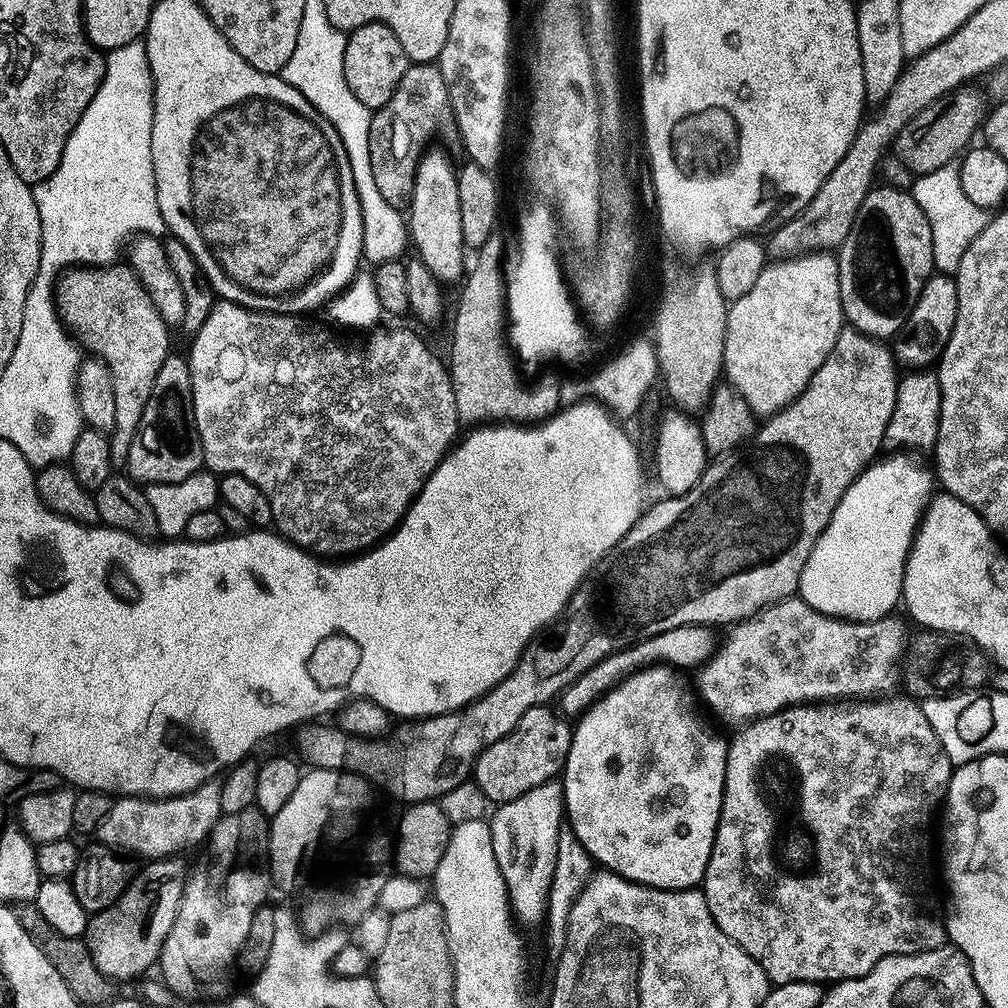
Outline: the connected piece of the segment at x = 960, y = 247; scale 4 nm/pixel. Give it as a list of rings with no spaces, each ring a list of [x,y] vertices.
[[[955,163],[934,170],[928,176],[919,177],[910,191],[918,206],[922,206],[922,214],[926,214],[930,222],[935,271],[940,274],[956,273],[962,262],[962,254],[966,254],[970,242],[974,242],[974,238],[978,238],[978,234],[982,234],[982,230],[988,225],[989,213],[974,206],[974,202],[966,198],[960,181],[960,169]]]

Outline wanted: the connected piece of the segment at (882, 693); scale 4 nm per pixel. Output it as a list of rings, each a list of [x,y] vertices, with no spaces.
[[[799,598],[779,600],[776,604],[757,612],[749,620],[742,620],[731,625],[725,632],[728,633],[725,634],[724,641],[722,639],[719,641],[718,647],[712,656],[699,669],[699,672],[701,672],[696,684],[700,687],[700,692],[698,691],[699,699],[703,703],[704,700],[708,703],[709,710],[722,723],[736,724],[735,726],[750,724],[753,720],[760,720],[763,716],[772,716],[775,712],[782,711],[783,708],[794,708],[813,702],[855,702],[887,697],[895,689],[892,687],[897,687],[898,681],[901,679],[902,657],[905,655],[906,645],[910,640],[910,632],[904,629],[903,622],[896,617],[896,614],[889,614],[877,620],[841,620],[835,616],[828,616],[825,612],[814,610],[805,600]]]

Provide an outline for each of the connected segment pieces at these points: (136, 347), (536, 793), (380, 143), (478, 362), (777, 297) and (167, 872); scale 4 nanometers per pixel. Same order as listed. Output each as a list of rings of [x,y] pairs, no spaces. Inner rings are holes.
[[[117,262],[111,266],[73,266],[67,269],[57,279],[54,299],[60,322],[74,337],[77,345],[85,353],[101,360],[110,370],[110,378],[114,382],[115,411],[114,430],[110,433],[112,463],[116,466],[127,465],[134,434],[142,422],[142,410],[146,410],[146,402],[150,402],[150,390],[154,390],[154,378],[158,378],[162,362],[166,362],[170,355],[170,328],[164,324],[154,302],[149,298],[133,269],[124,262]]]
[[[548,780],[524,796],[514,798],[509,804],[499,805],[495,811],[490,816],[494,858],[502,870],[504,885],[508,887],[508,899],[515,919],[521,925],[536,924],[539,920],[541,923],[553,891],[558,842],[566,820],[563,787],[556,780]]]
[[[435,63],[412,64],[386,106],[375,109],[370,122],[370,167],[382,198],[403,209],[412,199],[416,167],[428,144],[444,127],[451,125],[452,99]]]
[[[499,235],[491,236],[481,248],[475,249],[476,261],[473,264],[471,261],[459,285],[460,297],[452,320],[450,375],[456,409],[468,426],[488,426],[493,422],[531,426],[556,415],[561,407],[561,377],[540,376],[533,384],[527,384],[520,380],[512,365],[513,357],[506,343],[506,285],[502,271],[505,252],[505,241],[503,244]]]
[[[810,252],[790,260],[769,263],[758,282],[743,298],[731,301],[724,339],[724,370],[727,383],[746,400],[757,417],[767,418],[793,404],[808,385],[808,379],[826,362],[838,334],[845,327],[840,301],[840,265],[835,255]]]
[[[180,858],[154,860],[143,865],[144,869],[137,871],[128,888],[106,910],[95,913],[88,921],[86,943],[94,958],[94,966],[113,982],[132,980],[140,976],[148,967],[155,965],[160,959],[160,951],[170,934],[170,926],[174,926],[174,918],[180,909],[184,897],[184,882],[186,867]]]

